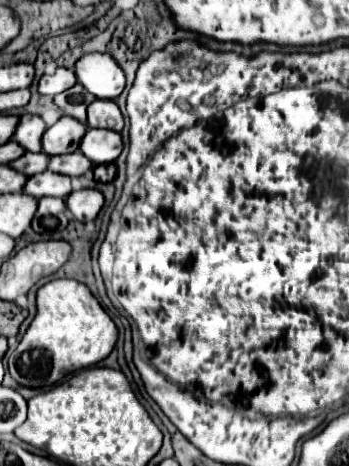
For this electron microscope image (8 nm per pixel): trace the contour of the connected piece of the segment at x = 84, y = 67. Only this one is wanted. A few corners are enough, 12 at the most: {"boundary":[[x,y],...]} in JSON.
{"boundary":[[86,53],[78,83],[98,99],[116,99],[124,71],[108,53]]}

